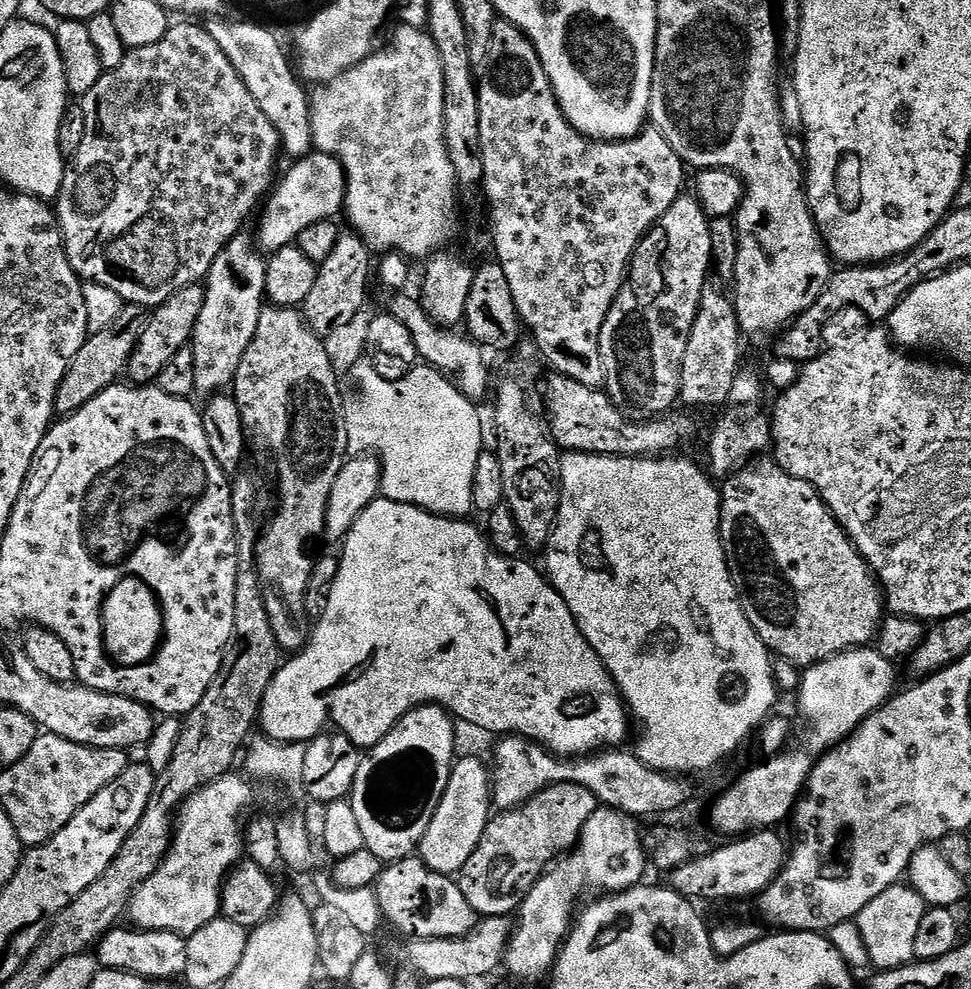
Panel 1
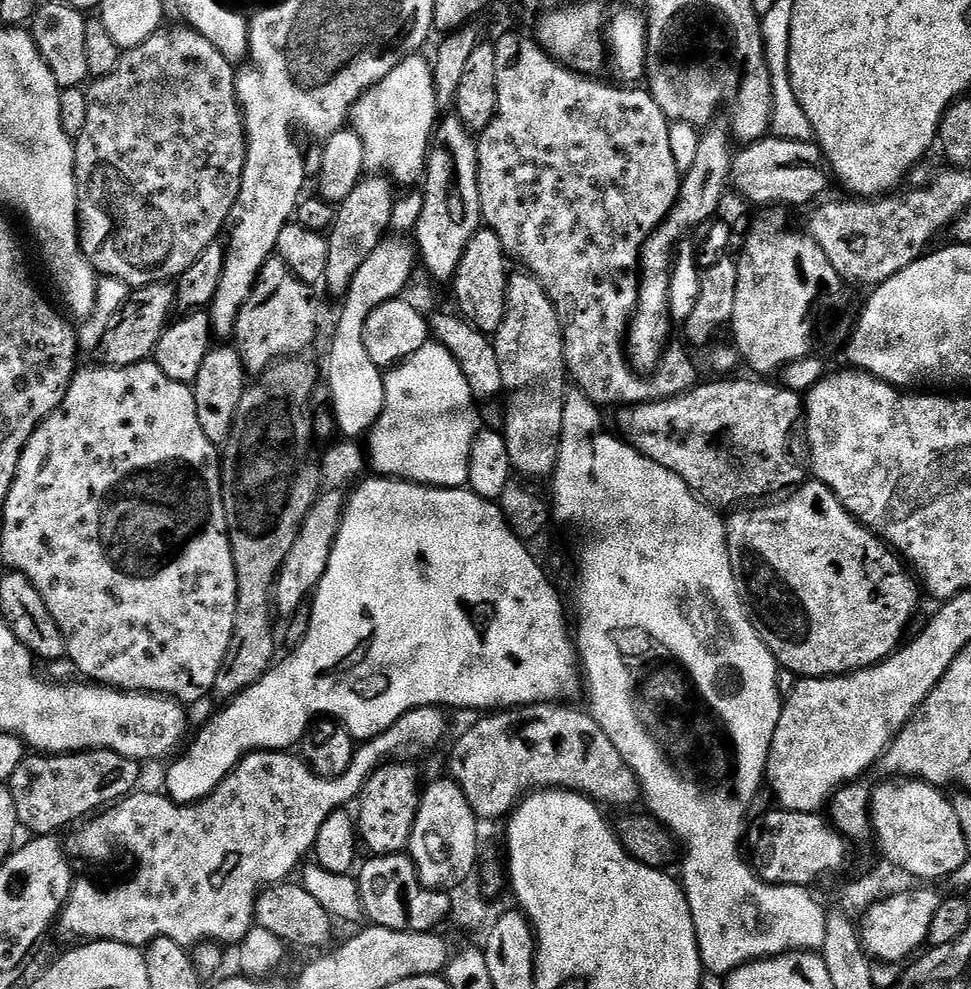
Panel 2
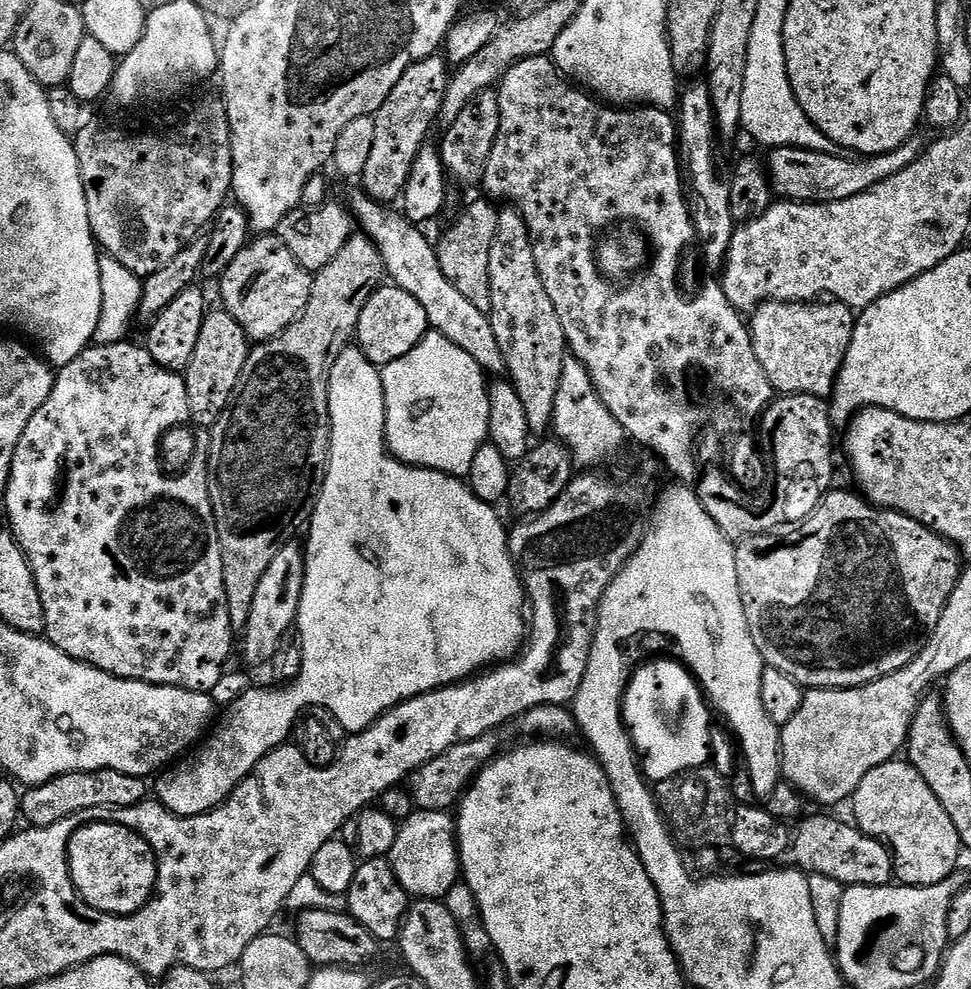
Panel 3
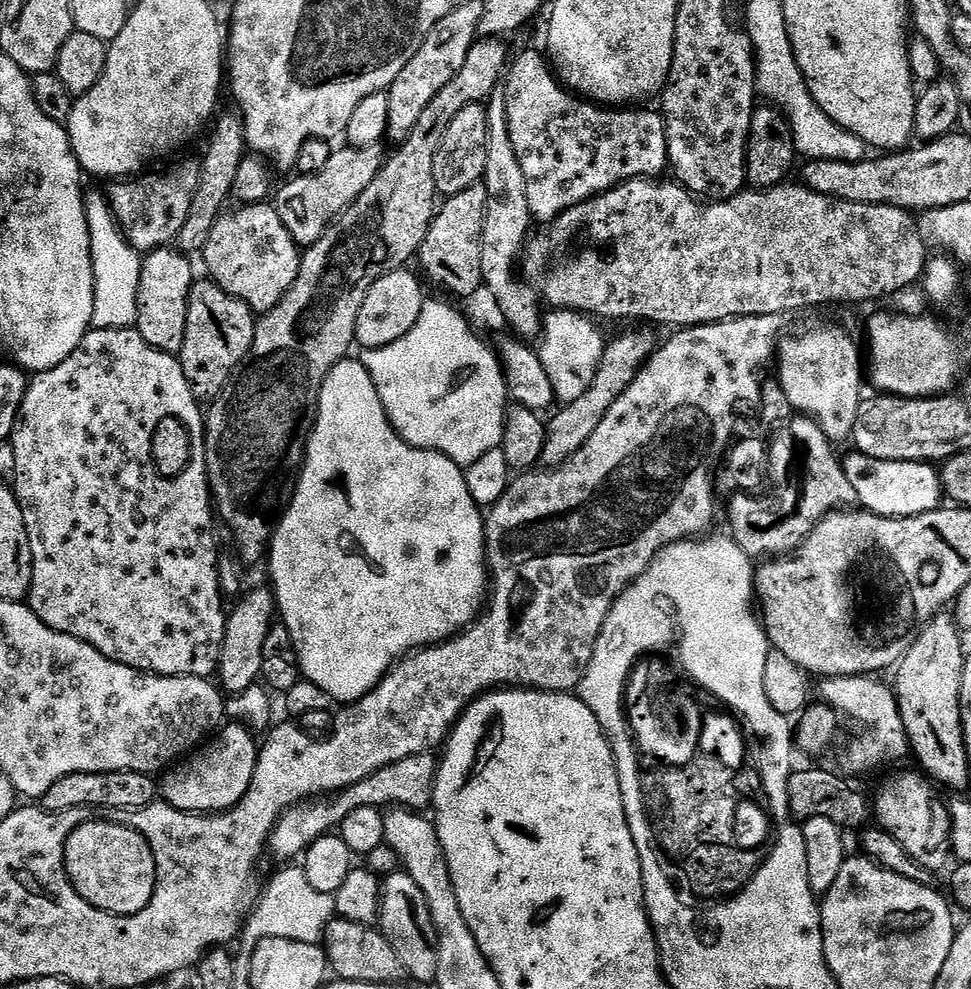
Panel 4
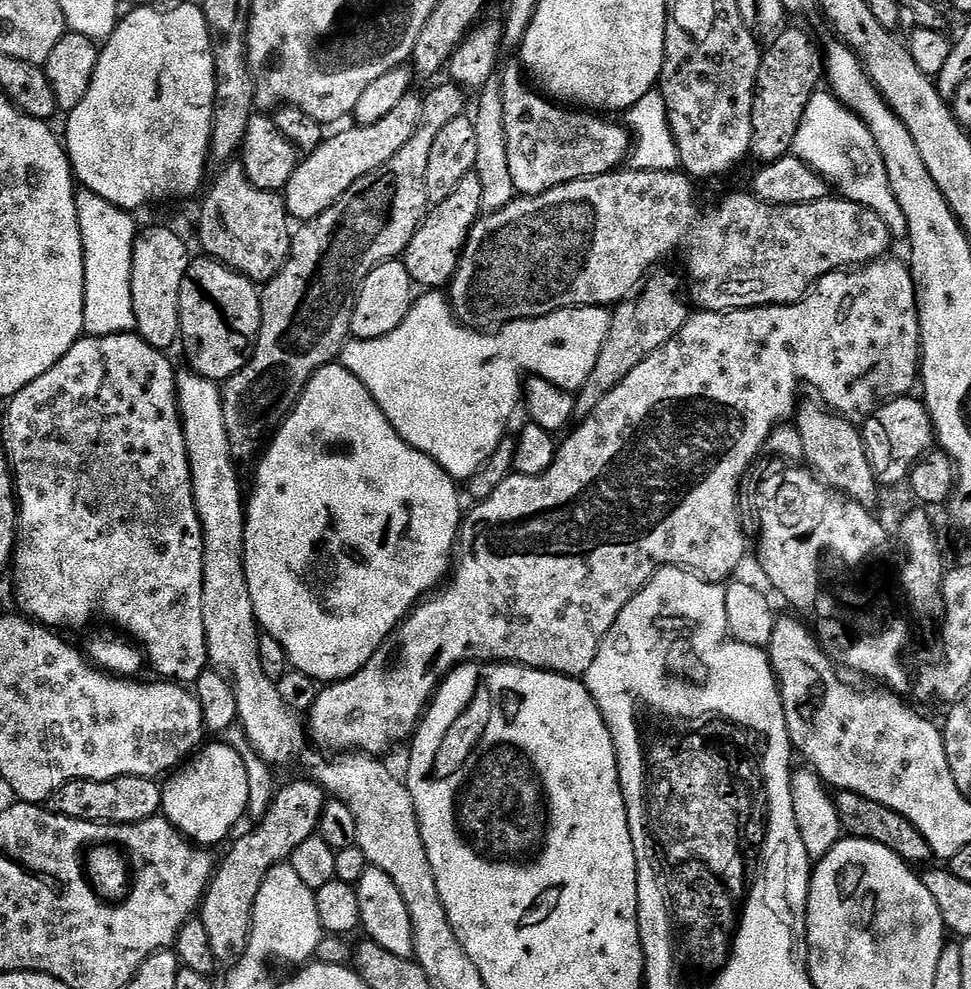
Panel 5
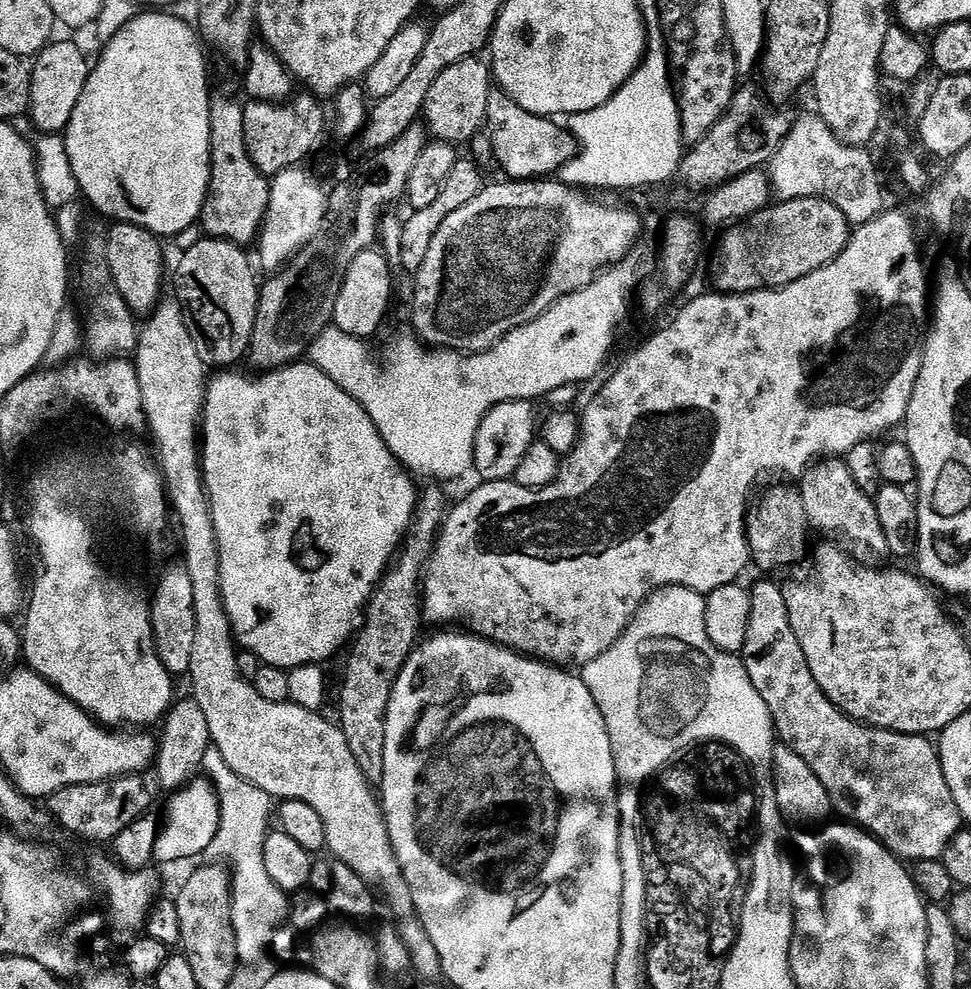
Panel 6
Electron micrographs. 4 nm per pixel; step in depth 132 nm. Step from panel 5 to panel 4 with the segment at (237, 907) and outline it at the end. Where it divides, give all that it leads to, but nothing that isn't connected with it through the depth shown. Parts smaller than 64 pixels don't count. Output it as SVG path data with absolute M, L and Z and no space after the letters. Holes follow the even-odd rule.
M431 751L419 752L413 756L402 758L398 762L390 762L390 766L382 766L382 770L374 770L370 778L362 778L362 782L354 782L354 786L346 786L341 792L325 794L313 798L303 804L287 808L276 819L272 833L268 835L267 855L282 862L292 862L303 857L308 847L320 836L329 835L339 829L340 823L354 810L363 808L383 809L387 806L399 806L409 810L427 809L432 802L432 786L436 781L437 757Z

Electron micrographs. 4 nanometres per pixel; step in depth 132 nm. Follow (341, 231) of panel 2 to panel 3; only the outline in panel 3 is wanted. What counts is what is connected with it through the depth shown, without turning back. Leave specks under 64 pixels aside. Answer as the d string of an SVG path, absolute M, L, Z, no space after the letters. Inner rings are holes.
M433 54L416 60L405 70L388 100L372 116L374 122L374 143L370 146L370 159L360 171L359 183L370 199L379 200L388 206L401 199L406 178L418 158L418 150L429 139L428 131L440 118L440 107L446 98L450 79L450 65L443 55Z

